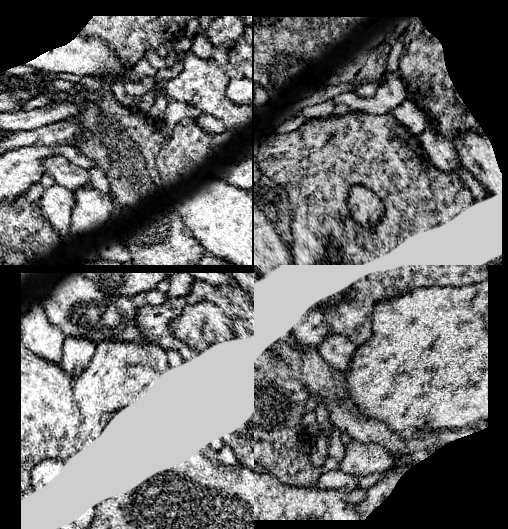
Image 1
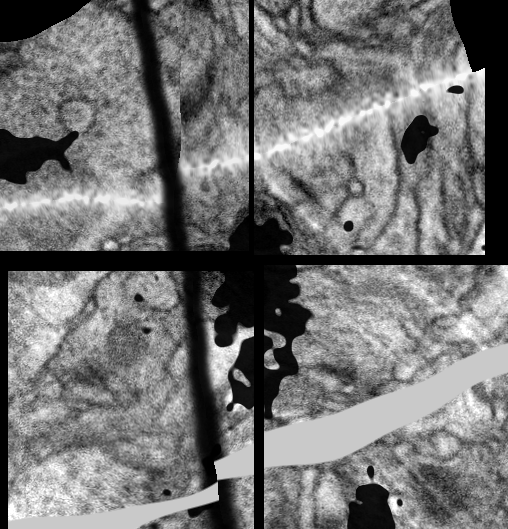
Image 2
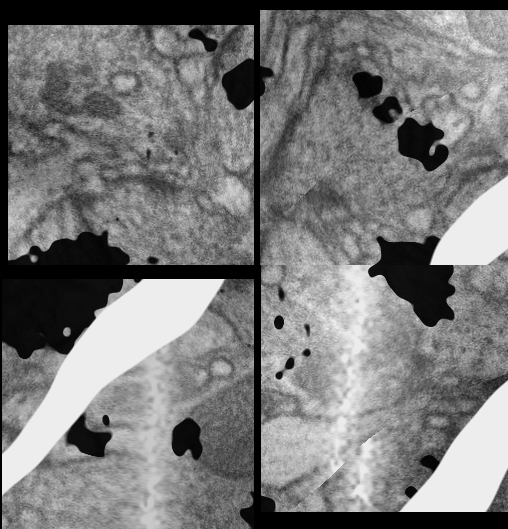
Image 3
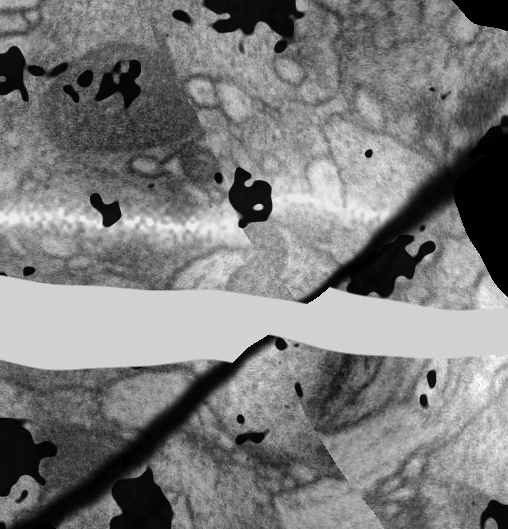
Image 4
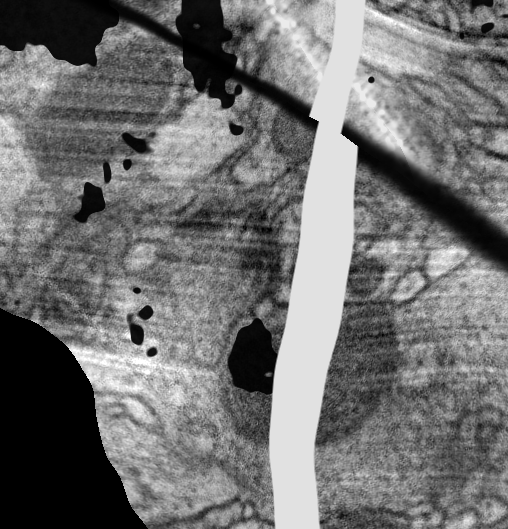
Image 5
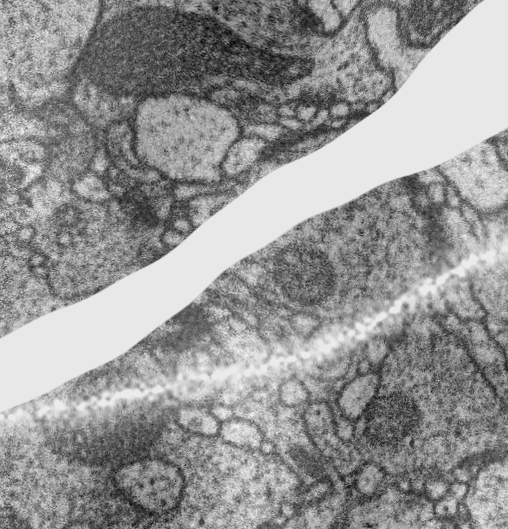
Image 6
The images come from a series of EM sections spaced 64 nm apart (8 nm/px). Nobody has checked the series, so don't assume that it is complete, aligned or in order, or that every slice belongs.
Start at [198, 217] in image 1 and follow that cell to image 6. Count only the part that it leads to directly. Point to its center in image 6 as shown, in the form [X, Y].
[185, 139]

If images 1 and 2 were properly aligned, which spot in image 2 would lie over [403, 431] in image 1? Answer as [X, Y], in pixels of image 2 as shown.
[24, 467]

